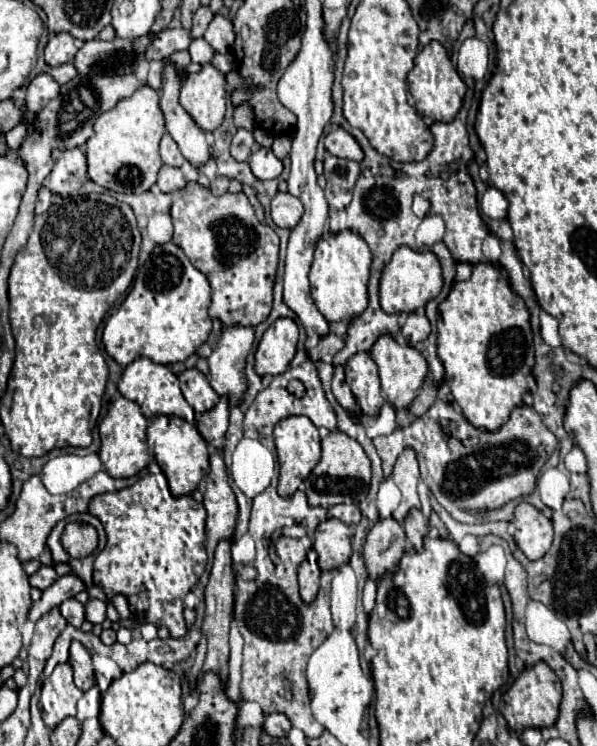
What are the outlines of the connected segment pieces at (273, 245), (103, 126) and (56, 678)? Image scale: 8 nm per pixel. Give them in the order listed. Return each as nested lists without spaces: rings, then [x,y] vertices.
[[[197,181],[187,183],[185,189],[181,189],[171,205],[171,217],[173,217],[173,243],[183,249],[183,253],[189,257],[189,261],[207,275],[211,289],[213,289],[213,303],[209,307],[211,319],[219,319],[223,323],[223,329],[229,325],[245,325],[245,327],[257,327],[263,323],[273,305],[273,279],[277,273],[277,261],[279,261],[279,235],[265,223],[261,223],[255,213],[253,205],[245,197],[245,193],[223,193],[213,195],[209,187],[199,185]]]
[[[149,85],[137,89],[131,97],[121,99],[115,109],[105,111],[95,121],[95,133],[85,143],[89,177],[117,193],[145,193],[157,181],[161,169],[159,141],[165,133],[163,113],[159,109],[159,93]]]
[[[61,663],[55,667],[49,679],[45,679],[41,687],[39,707],[43,721],[49,729],[61,723],[65,717],[75,717],[77,701],[83,697],[73,683],[73,669],[69,663]]]

